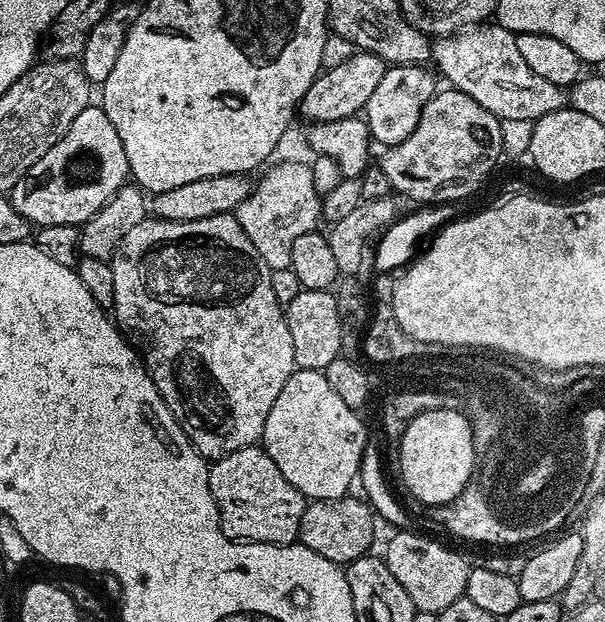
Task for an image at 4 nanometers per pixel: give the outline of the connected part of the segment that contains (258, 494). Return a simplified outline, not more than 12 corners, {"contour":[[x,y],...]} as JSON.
{"contour":[[262,447],[209,468],[230,540],[294,544],[305,497]]}

